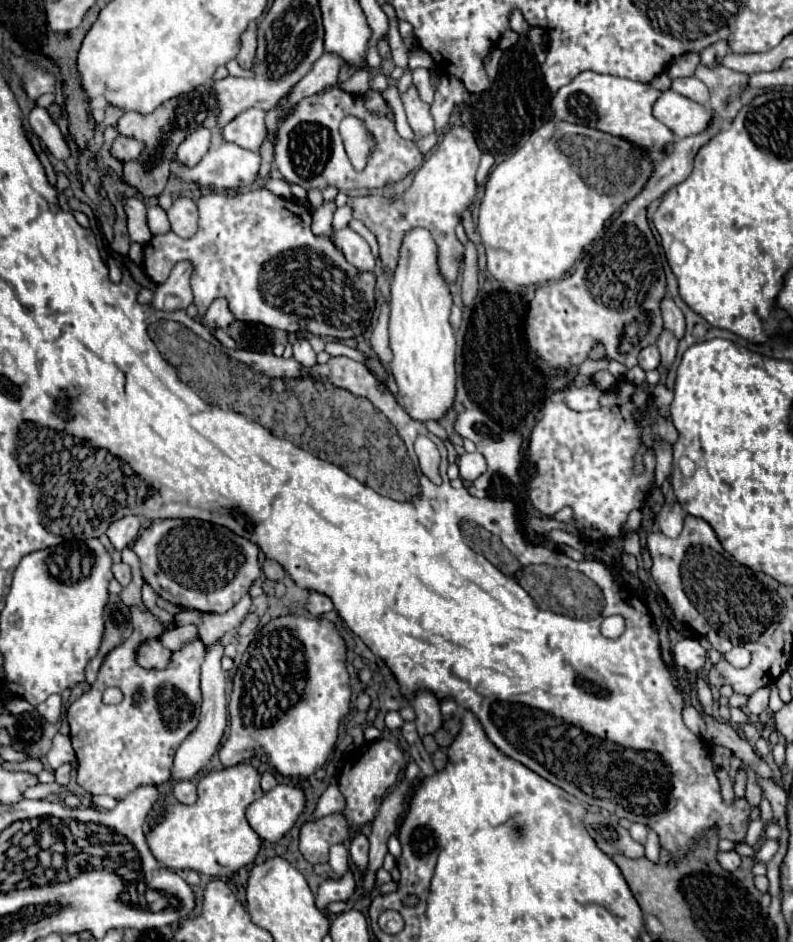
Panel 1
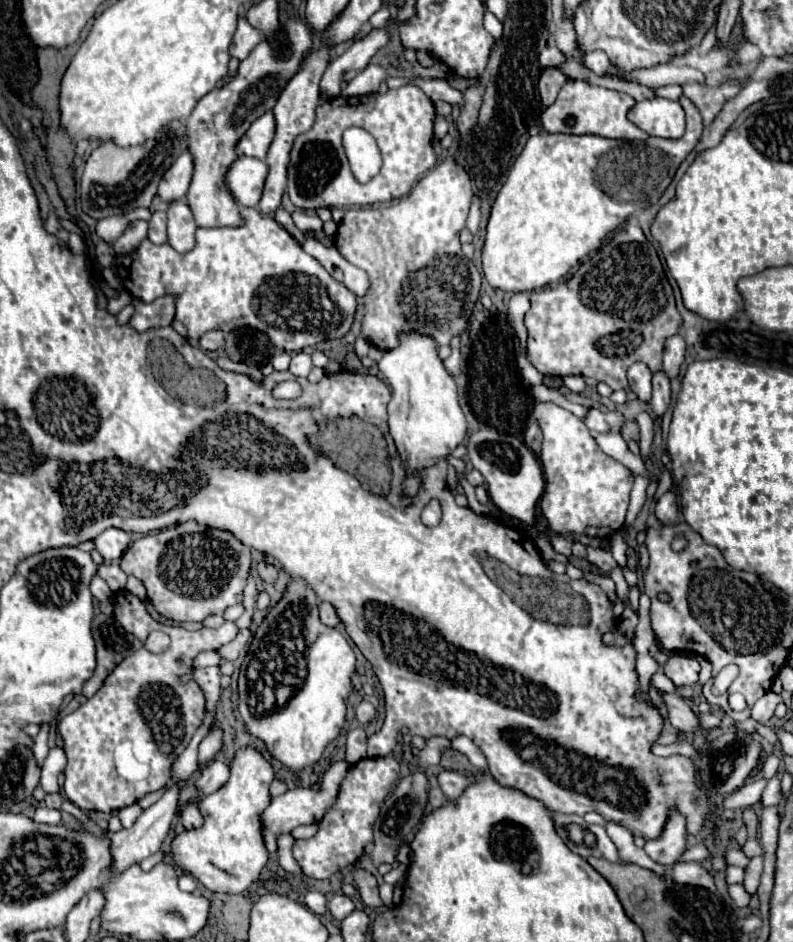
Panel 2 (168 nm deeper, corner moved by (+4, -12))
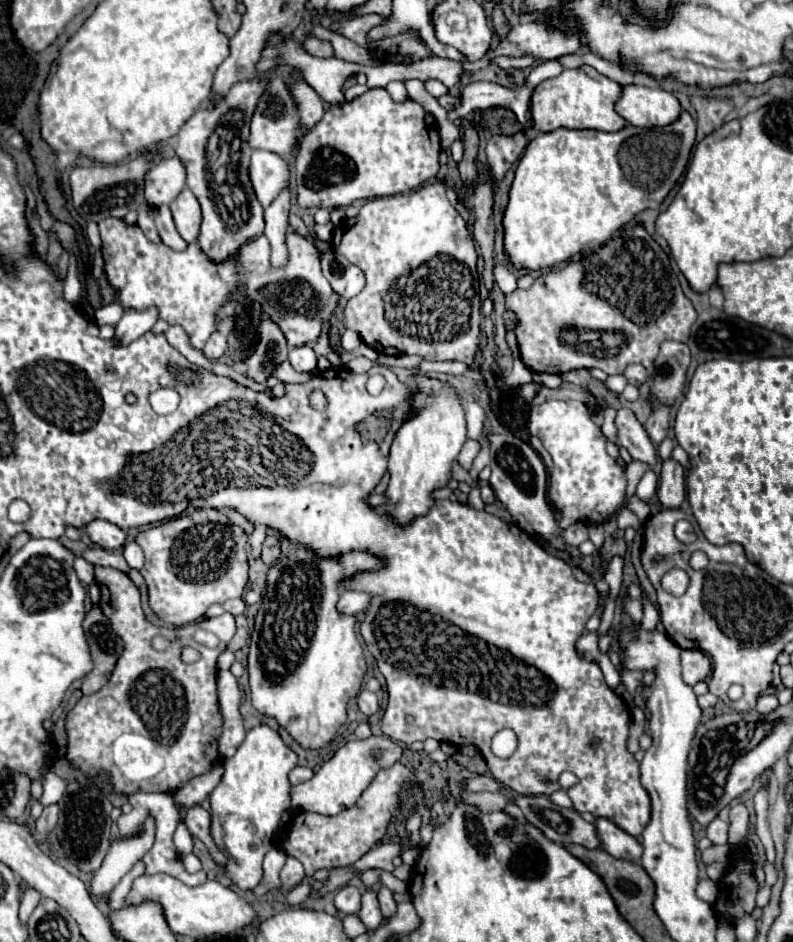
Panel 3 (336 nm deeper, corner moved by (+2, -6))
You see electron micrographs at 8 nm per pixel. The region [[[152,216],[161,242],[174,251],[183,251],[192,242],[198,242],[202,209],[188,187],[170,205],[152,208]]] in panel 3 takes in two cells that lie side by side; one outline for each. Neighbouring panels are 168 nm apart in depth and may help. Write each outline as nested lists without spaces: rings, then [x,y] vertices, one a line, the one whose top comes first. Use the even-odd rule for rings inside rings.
[[[184,187],[183,191],[169,206],[176,229],[183,240],[190,244],[198,242],[202,223],[202,209],[199,200],[191,192],[191,189]]]
[[[169,205],[152,208],[152,216],[162,243],[174,251],[187,249],[190,243],[185,242],[179,235]]]

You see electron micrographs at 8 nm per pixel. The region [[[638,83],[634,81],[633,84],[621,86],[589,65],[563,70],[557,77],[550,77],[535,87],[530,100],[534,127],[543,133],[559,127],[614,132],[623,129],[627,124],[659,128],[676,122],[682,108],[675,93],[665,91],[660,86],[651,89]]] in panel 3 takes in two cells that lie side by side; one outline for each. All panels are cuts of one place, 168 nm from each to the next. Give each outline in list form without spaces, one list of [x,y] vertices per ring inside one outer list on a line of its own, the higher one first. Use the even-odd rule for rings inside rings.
[[[589,65],[576,69],[563,70],[557,77],[550,77],[535,87],[530,111],[534,127],[543,133],[549,133],[559,127],[574,130],[597,130],[614,132],[627,126],[627,121],[615,112],[615,102],[619,100],[622,86],[601,75]]]
[[[633,84],[622,86],[619,100],[615,102],[615,112],[627,124],[642,128],[659,128],[676,122],[682,112],[675,93]]]

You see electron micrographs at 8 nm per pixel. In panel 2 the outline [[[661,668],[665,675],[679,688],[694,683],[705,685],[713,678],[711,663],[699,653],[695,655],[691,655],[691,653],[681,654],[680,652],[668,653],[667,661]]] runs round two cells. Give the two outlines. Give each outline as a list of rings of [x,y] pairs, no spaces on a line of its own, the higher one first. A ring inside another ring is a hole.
[[[672,652],[668,653],[667,661],[661,668],[665,675],[681,688],[697,683],[699,680],[699,665],[699,661],[691,653]]]
[[[699,653],[695,654],[694,656],[700,664],[699,680],[697,683],[700,683],[700,685],[705,685],[705,683],[710,682],[713,678],[713,667],[711,666],[711,663],[709,663],[705,657],[699,655]]]

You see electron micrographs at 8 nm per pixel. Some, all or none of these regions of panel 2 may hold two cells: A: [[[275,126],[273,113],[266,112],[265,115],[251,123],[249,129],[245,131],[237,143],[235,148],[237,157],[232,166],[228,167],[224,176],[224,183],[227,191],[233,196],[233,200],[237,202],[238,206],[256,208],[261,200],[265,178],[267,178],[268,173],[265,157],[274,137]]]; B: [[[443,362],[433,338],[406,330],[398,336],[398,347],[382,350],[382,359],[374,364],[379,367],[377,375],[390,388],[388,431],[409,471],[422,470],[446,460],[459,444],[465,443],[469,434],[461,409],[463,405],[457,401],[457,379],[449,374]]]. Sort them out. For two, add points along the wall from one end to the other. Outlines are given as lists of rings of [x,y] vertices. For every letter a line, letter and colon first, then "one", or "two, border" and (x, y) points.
A: two, border (237, 156), (245, 154), (264, 160)
B: one

